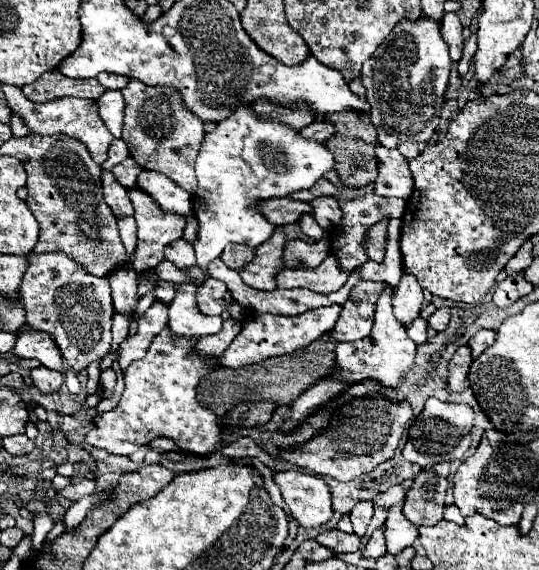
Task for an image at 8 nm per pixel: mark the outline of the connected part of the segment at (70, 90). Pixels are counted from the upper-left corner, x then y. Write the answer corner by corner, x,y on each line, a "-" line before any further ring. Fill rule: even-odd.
57,69
47,71
35,83
21,87
21,91
31,101
47,101
59,97
81,97
81,99
99,99
107,89
97,79
71,79
61,75

